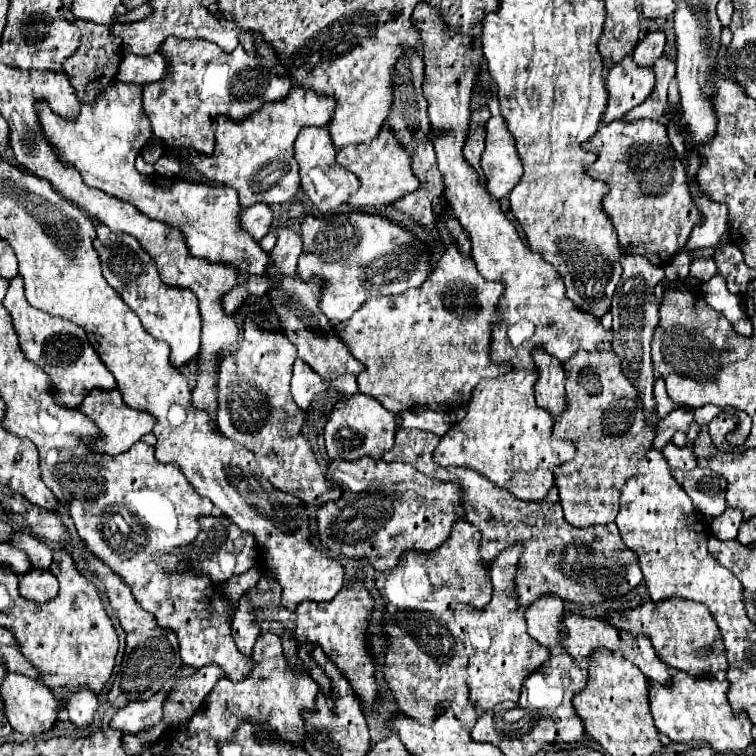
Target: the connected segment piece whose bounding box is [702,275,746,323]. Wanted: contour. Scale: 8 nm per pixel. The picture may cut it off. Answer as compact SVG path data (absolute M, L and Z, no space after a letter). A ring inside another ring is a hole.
M714 275L710 281L706 281L702 285L702 293L704 299L710 307L714 307L714 311L722 313L728 321L740 321L742 317L746 317L746 305L744 299L738 295L732 295L726 287L726 281L722 275Z

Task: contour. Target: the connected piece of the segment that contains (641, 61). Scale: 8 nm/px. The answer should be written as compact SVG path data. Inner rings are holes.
M662 31L648 33L648 35L636 45L632 57L634 57L634 61L636 61L640 67L652 67L654 61L662 55L664 45L666 45L666 35L664 35Z

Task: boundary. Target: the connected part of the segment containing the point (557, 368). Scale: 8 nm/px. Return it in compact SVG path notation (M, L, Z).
M542 349L534 351L534 361L538 365L536 403L556 419L568 409L562 363L558 359L554 359L552 355L544 353Z

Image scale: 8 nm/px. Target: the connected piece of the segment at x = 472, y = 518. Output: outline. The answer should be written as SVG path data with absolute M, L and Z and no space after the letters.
M398 429L394 447L384 453L382 459L410 463L428 477L456 481L464 489L466 521L478 527L482 533L480 553L486 567L490 565L490 559L496 557L504 547L516 541L524 543L524 553L516 573L520 605L530 605L534 599L544 595L554 595L562 601L578 605L596 605L606 599L622 597L642 583L638 557L624 545L616 523L590 525L584 529L572 527L564 519L556 485L552 485L542 501L520 501L472 469L436 465L432 459L434 445L438 445L438 437L434 433L420 429Z

